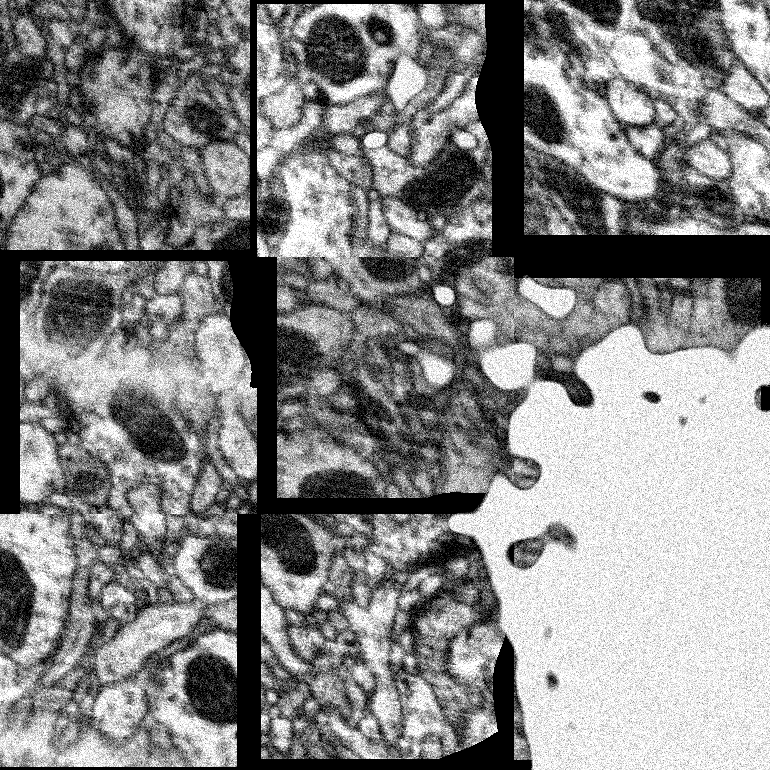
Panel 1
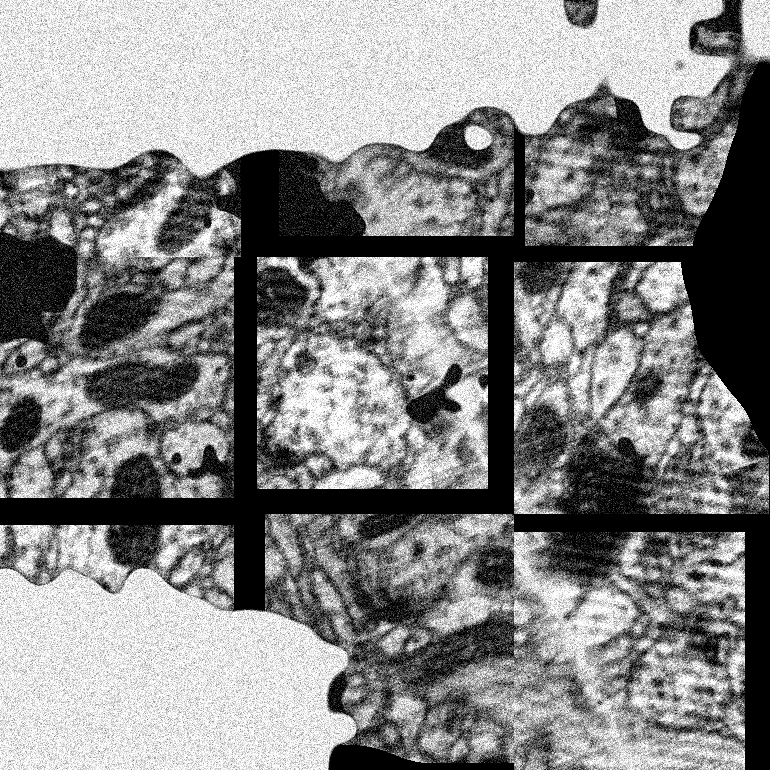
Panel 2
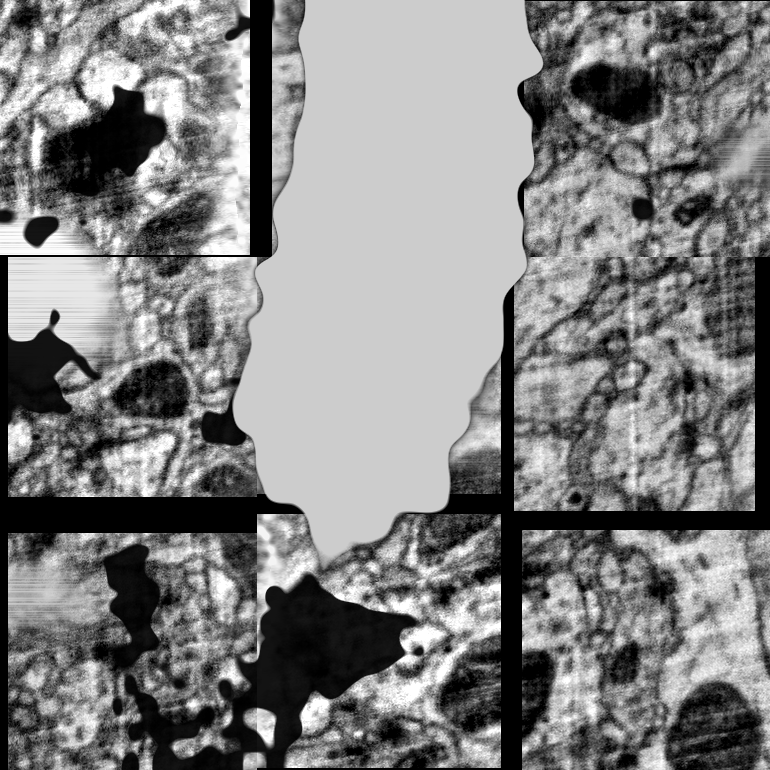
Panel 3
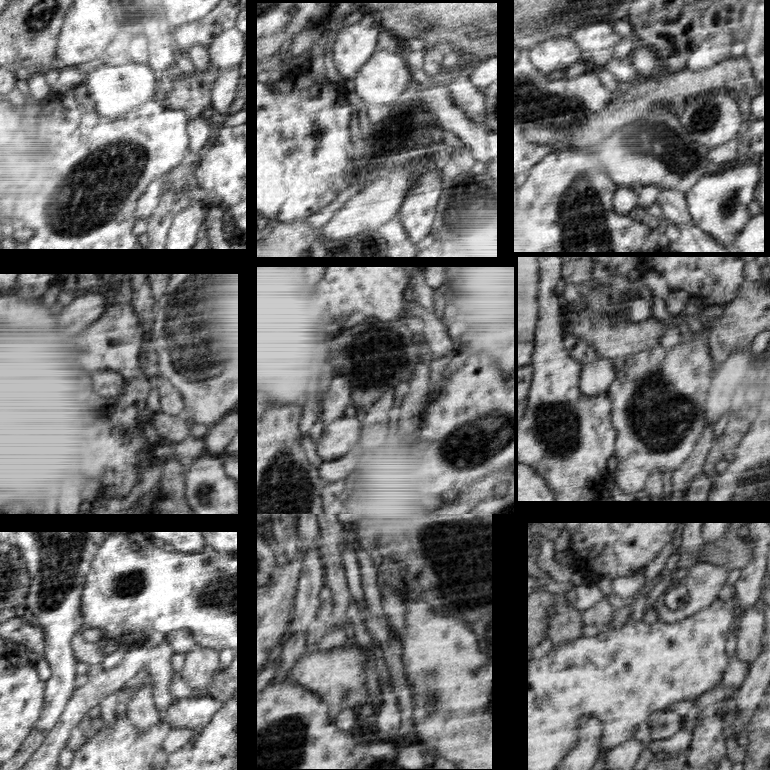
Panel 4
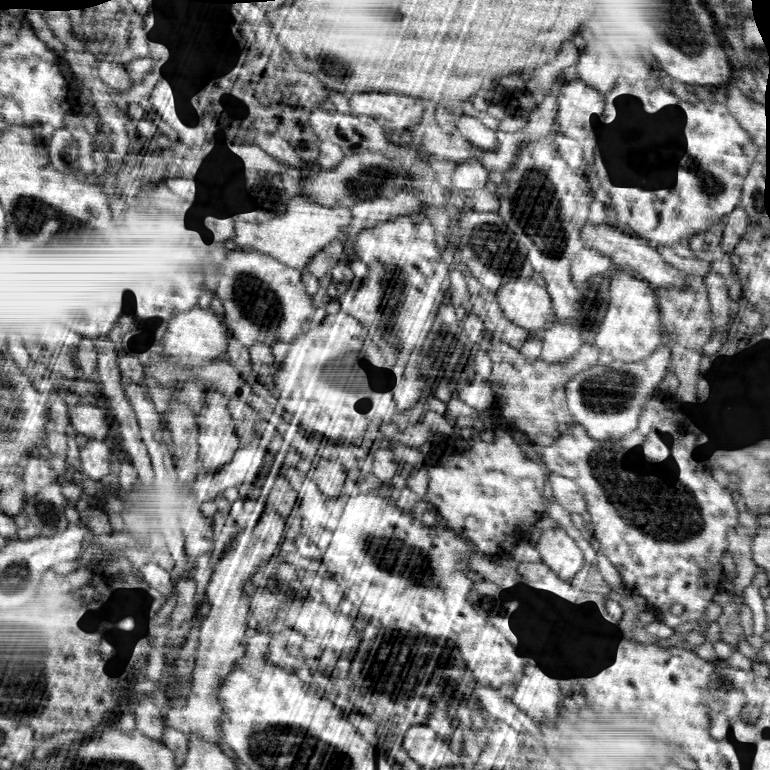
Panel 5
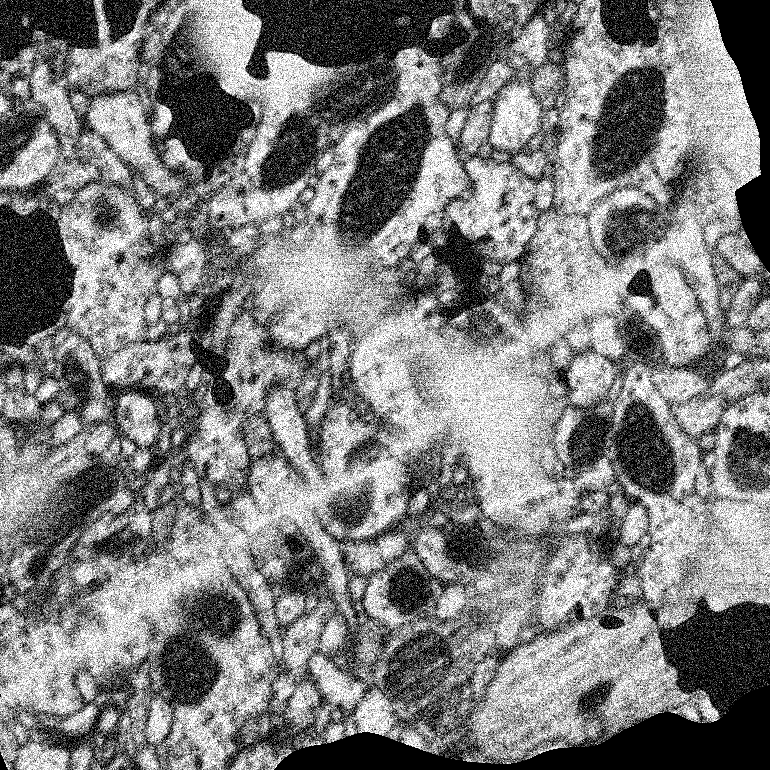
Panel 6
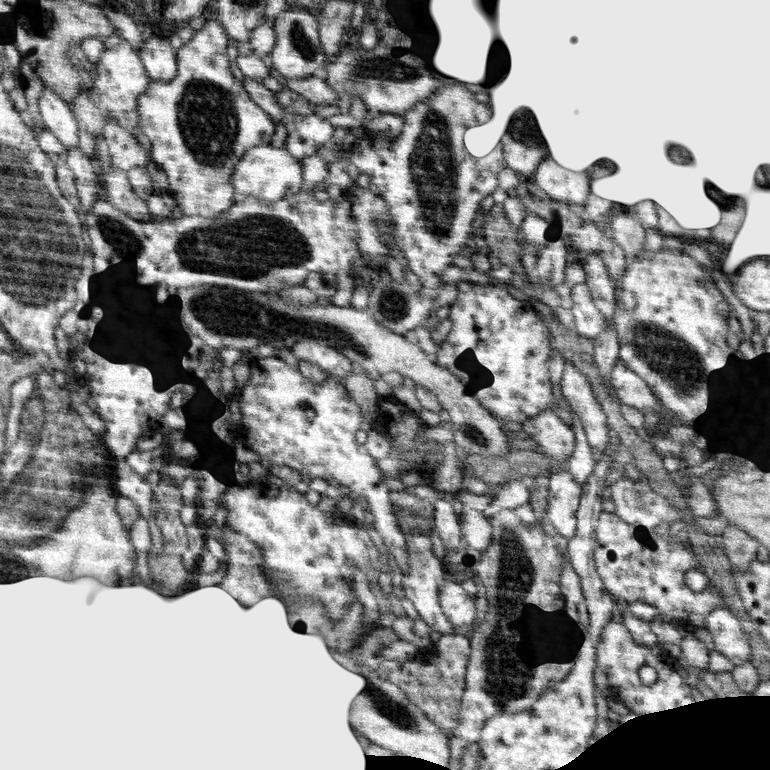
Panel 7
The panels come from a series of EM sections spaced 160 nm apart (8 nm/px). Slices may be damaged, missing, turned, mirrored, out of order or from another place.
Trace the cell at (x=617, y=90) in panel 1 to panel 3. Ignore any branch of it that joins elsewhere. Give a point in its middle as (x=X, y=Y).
(x=313, y=716)

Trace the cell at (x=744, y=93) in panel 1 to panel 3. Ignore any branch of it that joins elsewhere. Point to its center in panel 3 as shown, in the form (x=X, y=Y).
(x=222, y=590)

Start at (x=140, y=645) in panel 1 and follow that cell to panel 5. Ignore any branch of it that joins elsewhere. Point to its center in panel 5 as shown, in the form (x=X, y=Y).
(x=296, y=238)

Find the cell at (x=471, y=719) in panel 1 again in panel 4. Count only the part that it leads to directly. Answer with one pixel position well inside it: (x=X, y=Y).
(x=573, y=768)

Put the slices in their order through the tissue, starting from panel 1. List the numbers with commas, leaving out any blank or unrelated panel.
1, 6, 5, 4, 7, 2, 3

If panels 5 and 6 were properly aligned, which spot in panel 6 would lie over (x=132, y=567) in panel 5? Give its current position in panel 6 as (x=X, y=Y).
(x=133, y=306)

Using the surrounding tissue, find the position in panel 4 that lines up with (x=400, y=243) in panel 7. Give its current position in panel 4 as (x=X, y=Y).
(x=97, y=600)

